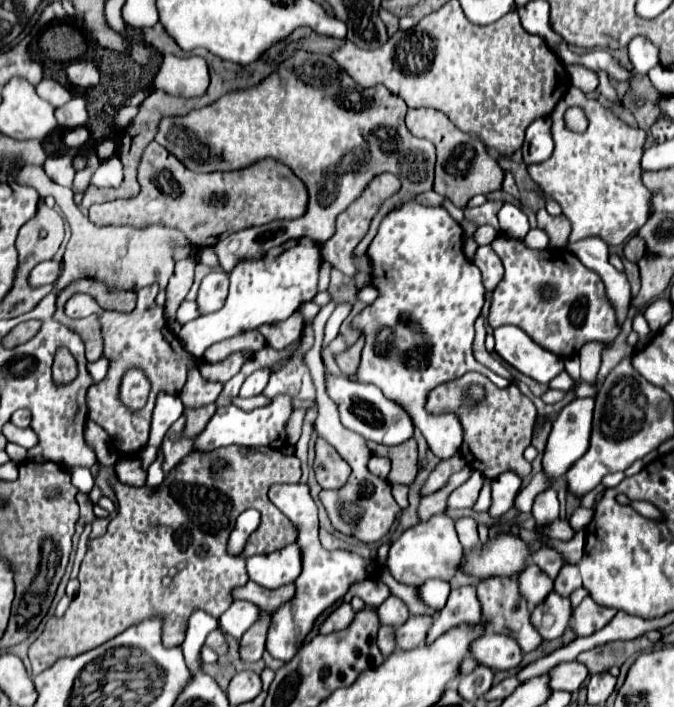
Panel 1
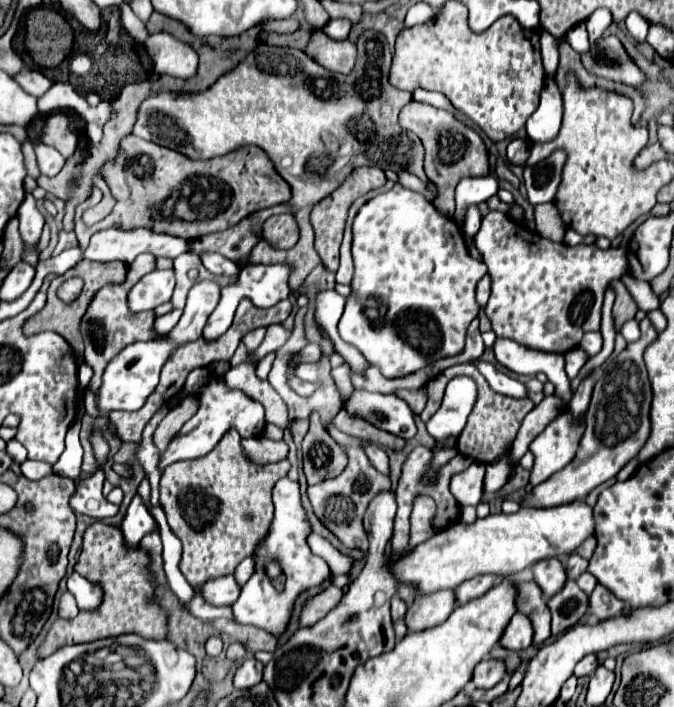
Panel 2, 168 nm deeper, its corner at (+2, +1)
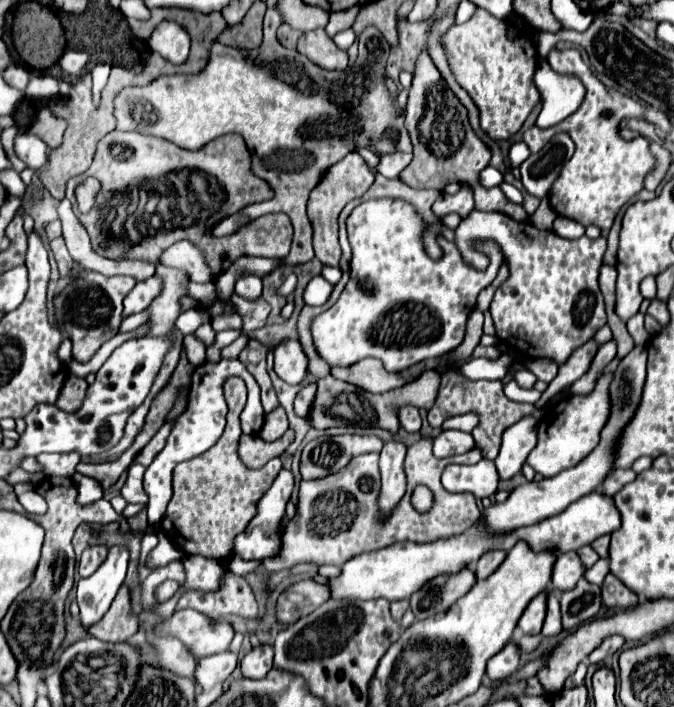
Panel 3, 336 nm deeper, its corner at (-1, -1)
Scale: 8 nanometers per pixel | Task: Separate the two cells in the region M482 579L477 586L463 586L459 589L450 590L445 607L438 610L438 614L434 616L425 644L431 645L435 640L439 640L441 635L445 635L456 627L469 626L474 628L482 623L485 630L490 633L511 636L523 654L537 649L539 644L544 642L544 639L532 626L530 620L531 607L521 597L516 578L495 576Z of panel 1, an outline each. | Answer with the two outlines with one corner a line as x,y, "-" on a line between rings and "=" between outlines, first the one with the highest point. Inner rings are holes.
495,576
482,579
476,586
476,595
480,603
481,623
485,630
495,634
508,634
517,642
523,654
537,649
544,639
532,626
531,607
521,597
516,578
=
463,586
450,590
449,598
443,609
434,616
433,624
427,633
425,644
431,645
441,635
456,627
476,627
482,622
480,603
477,600
476,586

